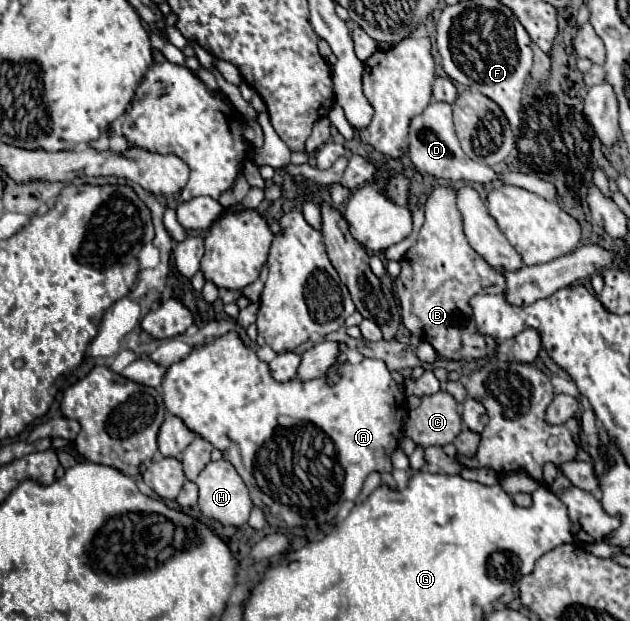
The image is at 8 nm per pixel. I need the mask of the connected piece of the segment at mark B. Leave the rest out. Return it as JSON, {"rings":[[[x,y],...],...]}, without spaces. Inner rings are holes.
{"rings":[[[436,186],[430,192],[418,242],[404,254],[400,266],[402,272],[400,278],[394,280],[394,288],[402,308],[402,322],[410,334],[430,342],[434,350],[448,360],[478,360],[496,348],[494,338],[478,334],[468,302],[476,294],[504,294],[504,276],[492,266],[486,266],[486,260],[466,242],[462,216],[456,208],[456,192],[452,188]]]}

